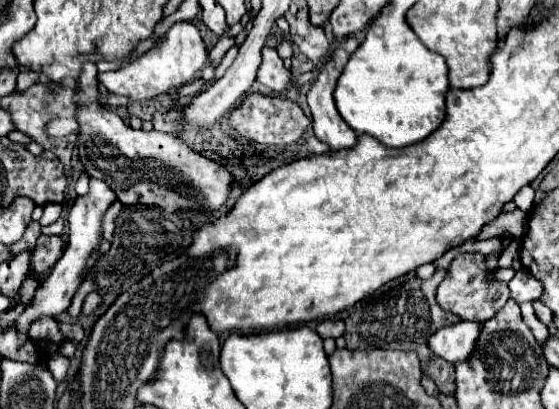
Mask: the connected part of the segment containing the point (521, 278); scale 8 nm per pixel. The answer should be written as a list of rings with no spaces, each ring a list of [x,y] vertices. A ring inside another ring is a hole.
[[[519,269],[515,277],[509,281],[511,299],[515,299],[519,305],[525,301],[537,301],[543,295],[543,285],[533,279],[533,275],[525,269]]]

